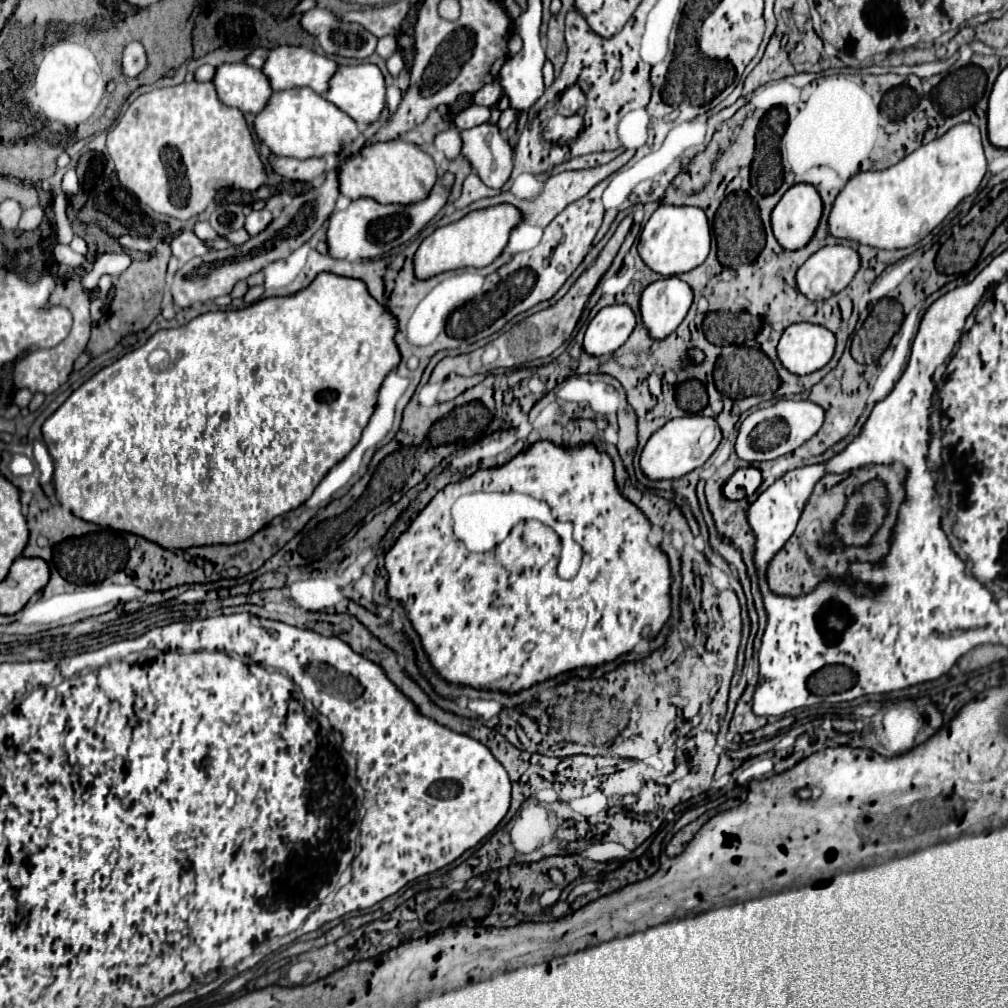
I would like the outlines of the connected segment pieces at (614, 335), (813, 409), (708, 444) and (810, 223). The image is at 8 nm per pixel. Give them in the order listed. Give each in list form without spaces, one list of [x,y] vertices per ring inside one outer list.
[[[626,304],[602,308],[590,322],[584,336],[584,352],[590,356],[614,354],[636,326],[636,316]]]
[[[778,400],[768,408],[760,408],[744,418],[738,438],[736,438],[736,454],[746,462],[762,462],[784,456],[798,446],[802,446],[808,438],[812,438],[824,422],[824,410],[808,400]]]
[[[704,416],[674,418],[648,438],[648,442],[640,454],[640,468],[650,480],[680,478],[684,474],[692,472],[694,468],[702,466],[710,458],[710,454],[716,450],[720,440],[722,440],[722,432],[714,418],[704,418]]]
[[[794,184],[772,210],[772,232],[782,248],[798,250],[808,244],[822,216],[822,200],[812,184]]]

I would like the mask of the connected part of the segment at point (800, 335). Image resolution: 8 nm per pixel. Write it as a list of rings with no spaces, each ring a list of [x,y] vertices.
[[[792,324],[778,344],[778,358],[786,370],[804,376],[826,366],[834,354],[836,336],[820,324]]]

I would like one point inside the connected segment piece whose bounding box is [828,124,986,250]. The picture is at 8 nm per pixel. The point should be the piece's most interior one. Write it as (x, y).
(894, 208)

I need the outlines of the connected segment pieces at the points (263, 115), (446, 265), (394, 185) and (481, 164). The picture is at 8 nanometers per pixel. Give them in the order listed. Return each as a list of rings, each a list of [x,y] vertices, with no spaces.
[[[292,88],[272,94],[272,100],[254,120],[256,136],[276,156],[288,158],[320,158],[336,154],[360,138],[356,122],[324,96],[312,92],[312,88]]]
[[[496,204],[476,212],[466,214],[458,222],[436,228],[418,248],[414,256],[414,272],[420,280],[426,280],[434,274],[458,270],[458,268],[482,268],[492,264],[508,246],[512,230],[524,220],[524,212],[512,204]]]
[[[404,140],[376,142],[364,146],[352,158],[344,158],[340,164],[340,192],[352,200],[372,198],[380,204],[416,204],[422,202],[438,180],[438,170],[422,148]]]
[[[486,122],[462,132],[462,158],[472,164],[472,170],[486,186],[502,188],[514,166],[514,148],[496,124]]]

